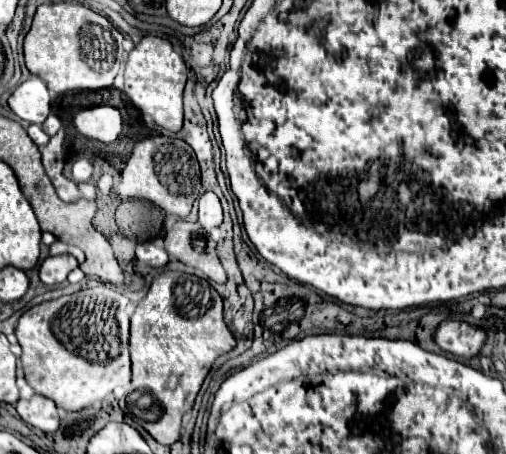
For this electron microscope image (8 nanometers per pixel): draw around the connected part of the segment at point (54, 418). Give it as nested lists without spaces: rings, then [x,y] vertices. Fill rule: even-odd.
[[[34,395],[28,401],[18,399],[16,411],[28,425],[32,425],[40,431],[46,431],[46,433],[56,431],[60,425],[60,417],[58,417],[58,409],[56,409],[54,401],[42,397],[42,395]]]

